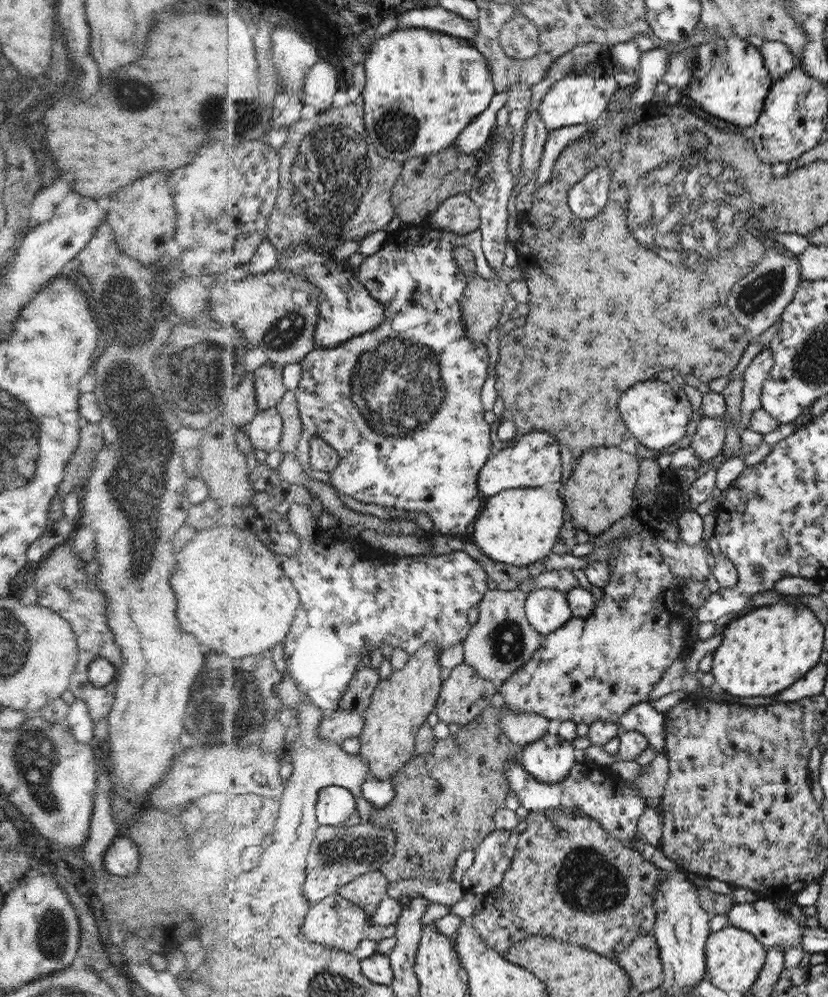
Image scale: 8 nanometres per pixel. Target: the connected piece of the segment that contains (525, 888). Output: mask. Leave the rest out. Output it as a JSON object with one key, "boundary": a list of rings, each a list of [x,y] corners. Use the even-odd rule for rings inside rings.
{"boundary":[[[560,806],[542,813],[530,811],[526,822],[526,829],[519,833],[518,847],[510,870],[503,876],[503,882],[490,892],[494,898],[492,909],[484,906],[480,913],[471,918],[488,948],[505,955],[514,943],[520,942],[525,936],[540,934],[564,943],[584,946],[614,960],[638,936],[652,934],[658,918],[655,909],[658,892],[655,886],[664,878],[664,870],[646,861],[638,850],[622,846],[598,821],[574,814],[573,809]]]}

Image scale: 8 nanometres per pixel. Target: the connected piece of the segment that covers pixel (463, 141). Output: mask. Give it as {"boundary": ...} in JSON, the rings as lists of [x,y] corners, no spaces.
{"boundary":[[[496,94],[492,98],[492,104],[489,104],[488,108],[472,121],[472,124],[464,130],[454,145],[459,146],[464,154],[481,152],[490,141],[495,129],[496,114],[498,114],[498,110],[505,106],[505,103],[504,94]]]}

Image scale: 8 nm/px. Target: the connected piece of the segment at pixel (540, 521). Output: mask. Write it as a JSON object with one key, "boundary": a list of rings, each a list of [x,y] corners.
{"boundary":[[[513,488],[499,492],[498,495],[487,497],[484,508],[474,520],[474,542],[478,548],[492,560],[511,564],[513,567],[530,565],[547,557],[556,544],[556,538],[564,522],[564,498],[558,496],[558,491],[536,488]]]}

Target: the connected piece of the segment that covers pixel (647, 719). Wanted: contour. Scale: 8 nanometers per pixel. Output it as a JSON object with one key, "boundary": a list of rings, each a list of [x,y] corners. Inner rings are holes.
{"boundary":[[[651,702],[632,706],[624,713],[619,726],[622,730],[644,734],[657,753],[665,749],[665,717],[656,712]]]}

